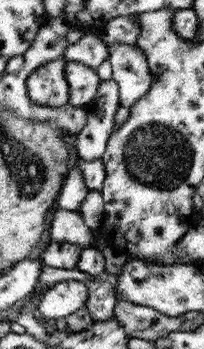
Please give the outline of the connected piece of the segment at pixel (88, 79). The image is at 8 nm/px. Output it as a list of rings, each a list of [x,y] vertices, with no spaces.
[[[68,61],[64,77],[68,83],[68,104],[74,107],[86,107],[95,99],[102,79],[98,71],[82,62]]]

